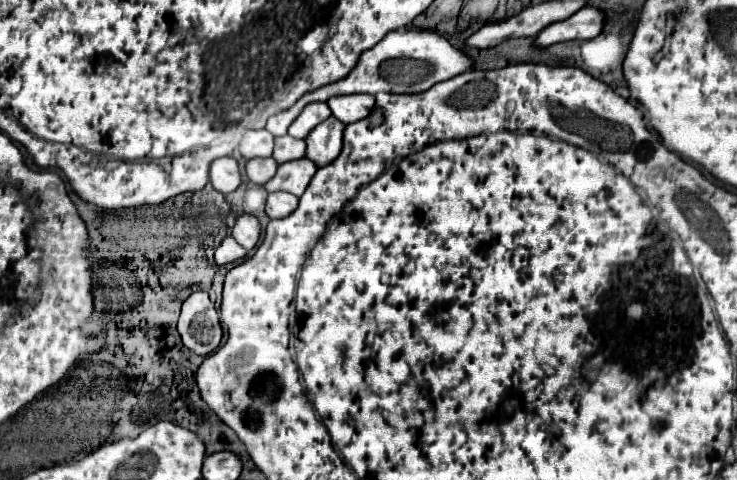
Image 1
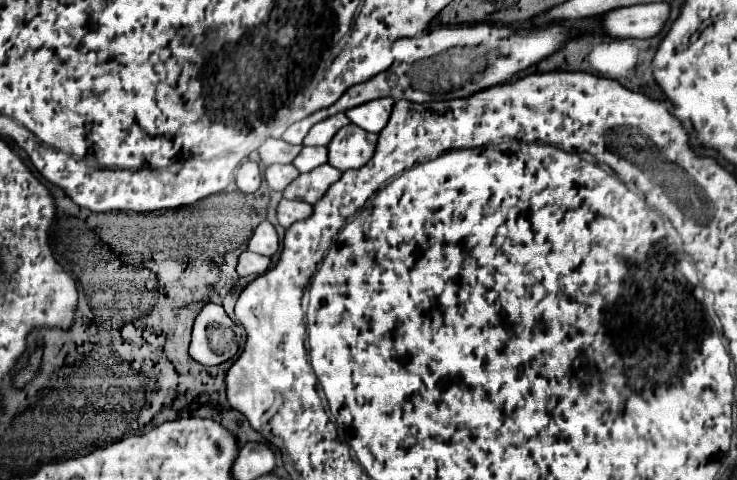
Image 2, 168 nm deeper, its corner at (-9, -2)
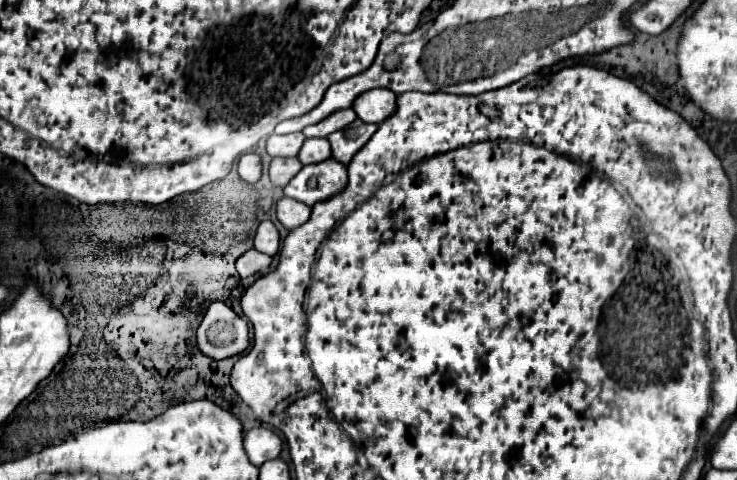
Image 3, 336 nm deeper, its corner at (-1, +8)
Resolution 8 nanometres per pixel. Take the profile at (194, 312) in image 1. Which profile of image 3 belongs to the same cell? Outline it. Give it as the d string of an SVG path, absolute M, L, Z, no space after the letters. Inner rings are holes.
M213 302L205 312L205 318L197 330L197 344L199 350L213 360L239 356L249 348L249 322L244 315L235 314L225 302Z

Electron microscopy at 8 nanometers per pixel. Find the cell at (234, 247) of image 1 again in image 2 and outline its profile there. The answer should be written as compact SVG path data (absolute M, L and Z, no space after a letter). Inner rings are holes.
M245 250L241 252L237 260L237 274L239 276L259 276L269 268L269 264L271 264L271 258Z

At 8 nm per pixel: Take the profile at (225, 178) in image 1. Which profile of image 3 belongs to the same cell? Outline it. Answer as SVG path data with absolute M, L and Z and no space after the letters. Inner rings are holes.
M247 152L239 160L239 176L245 182L255 184L261 178L261 158L255 152Z

